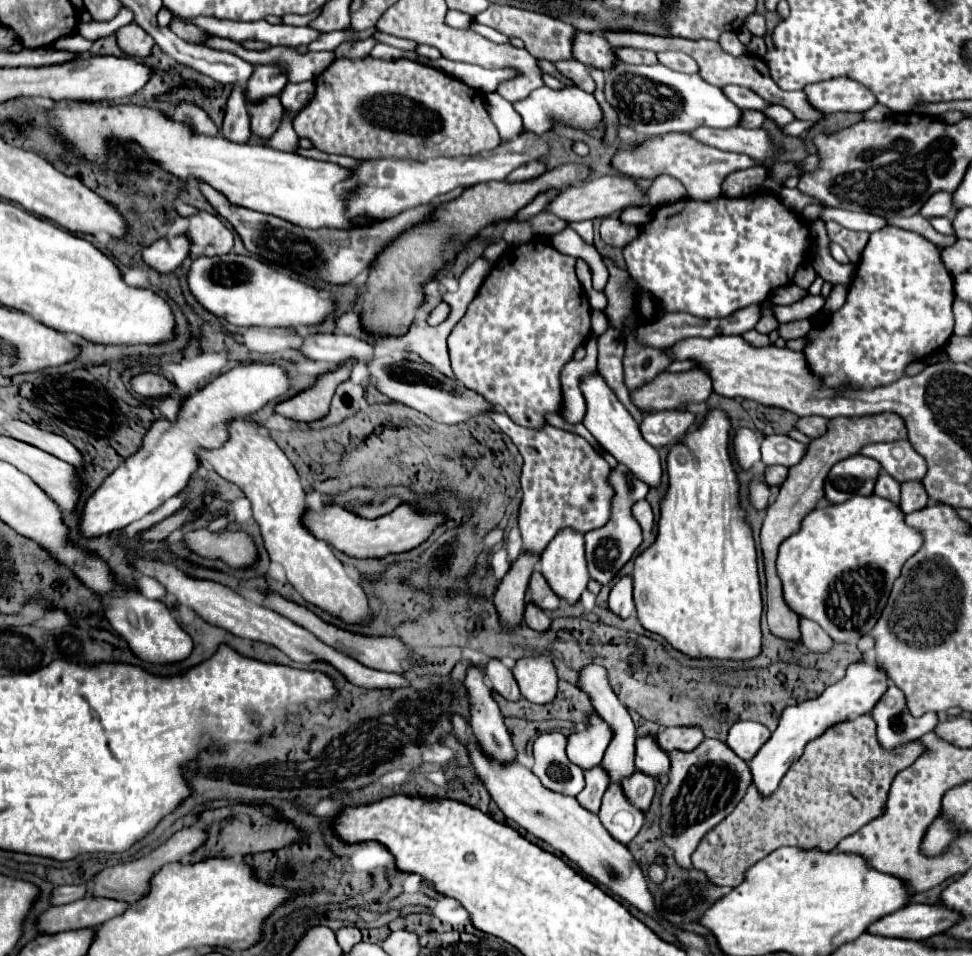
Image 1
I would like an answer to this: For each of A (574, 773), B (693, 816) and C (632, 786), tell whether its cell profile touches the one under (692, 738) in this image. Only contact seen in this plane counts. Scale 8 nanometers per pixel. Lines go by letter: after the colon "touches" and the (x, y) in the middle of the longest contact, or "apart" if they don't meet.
A: apart
B: touches (686, 750)
C: apart

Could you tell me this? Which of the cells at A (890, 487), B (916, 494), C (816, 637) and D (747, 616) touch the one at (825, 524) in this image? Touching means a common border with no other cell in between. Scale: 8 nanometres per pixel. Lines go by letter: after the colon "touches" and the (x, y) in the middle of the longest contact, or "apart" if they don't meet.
A: touches (885, 499)
B: touches (901, 510)
C: touches (820, 627)
D: apart

